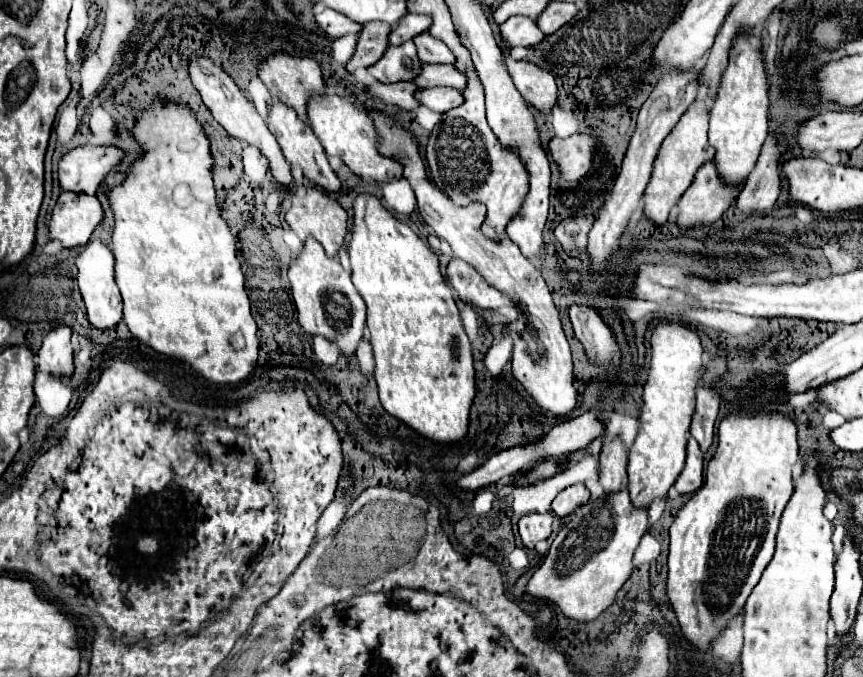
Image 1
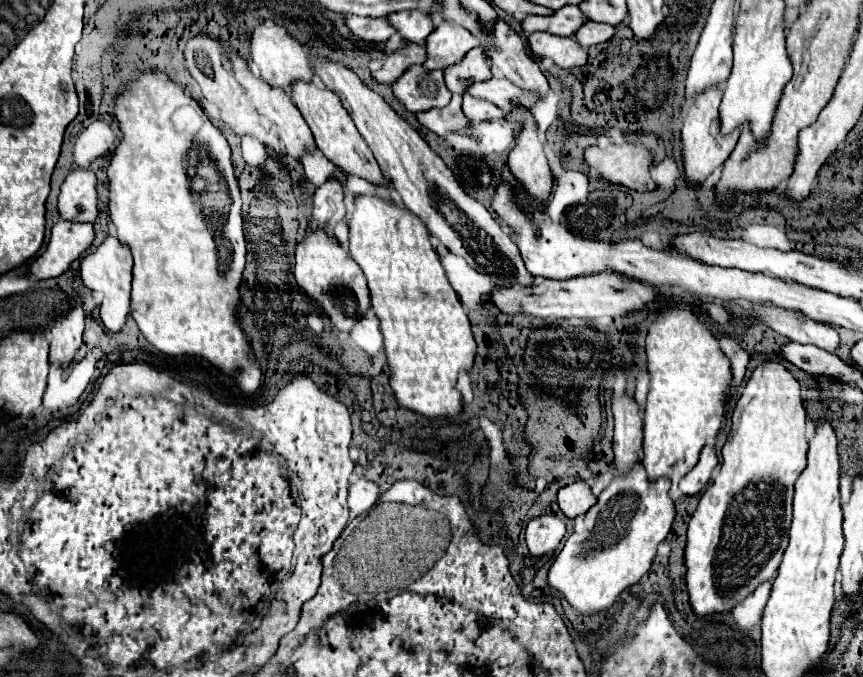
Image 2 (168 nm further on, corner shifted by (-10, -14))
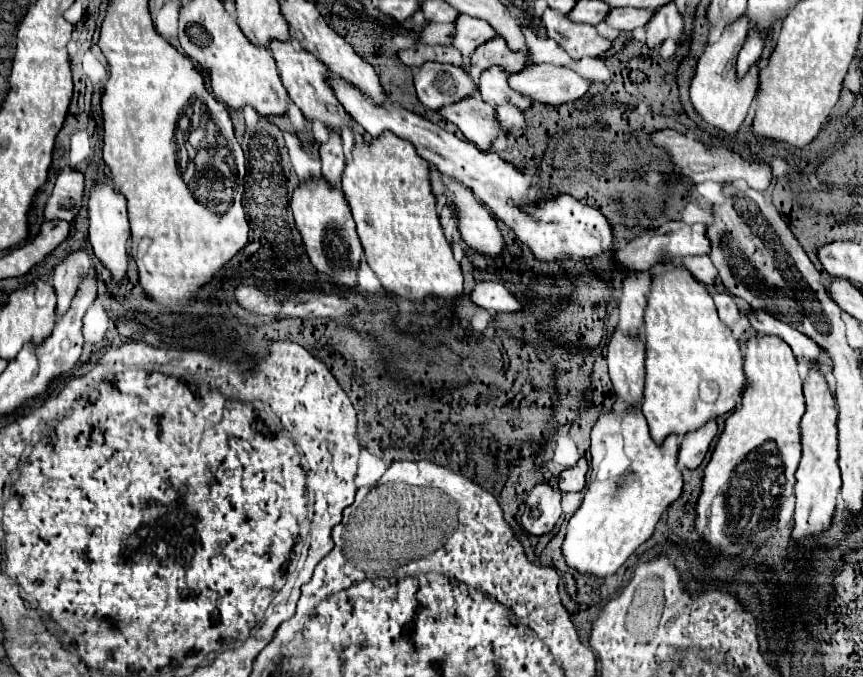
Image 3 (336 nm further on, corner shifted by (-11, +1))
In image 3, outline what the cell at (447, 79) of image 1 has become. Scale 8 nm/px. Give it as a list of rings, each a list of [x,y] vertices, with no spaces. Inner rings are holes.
[[[529,63],[521,73],[513,73],[509,77],[509,85],[533,101],[563,105],[581,99],[591,87],[591,81],[583,79],[571,67]]]

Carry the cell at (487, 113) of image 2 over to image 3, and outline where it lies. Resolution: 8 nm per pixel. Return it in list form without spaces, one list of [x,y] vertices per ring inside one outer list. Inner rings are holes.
[[[493,65],[491,69],[487,69],[479,81],[479,95],[483,97],[483,101],[491,103],[491,105],[513,103],[515,107],[519,107],[523,111],[529,109],[533,105],[533,101],[529,97],[523,97],[521,93],[515,93],[507,85],[507,77],[509,77],[509,73],[503,67]]]

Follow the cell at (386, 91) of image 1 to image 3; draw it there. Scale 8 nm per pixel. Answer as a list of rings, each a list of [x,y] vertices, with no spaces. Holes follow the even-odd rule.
[[[469,97],[465,101],[447,105],[439,113],[457,125],[467,141],[483,151],[487,151],[499,135],[507,135],[507,129],[501,127],[495,109],[489,107],[481,97]]]

